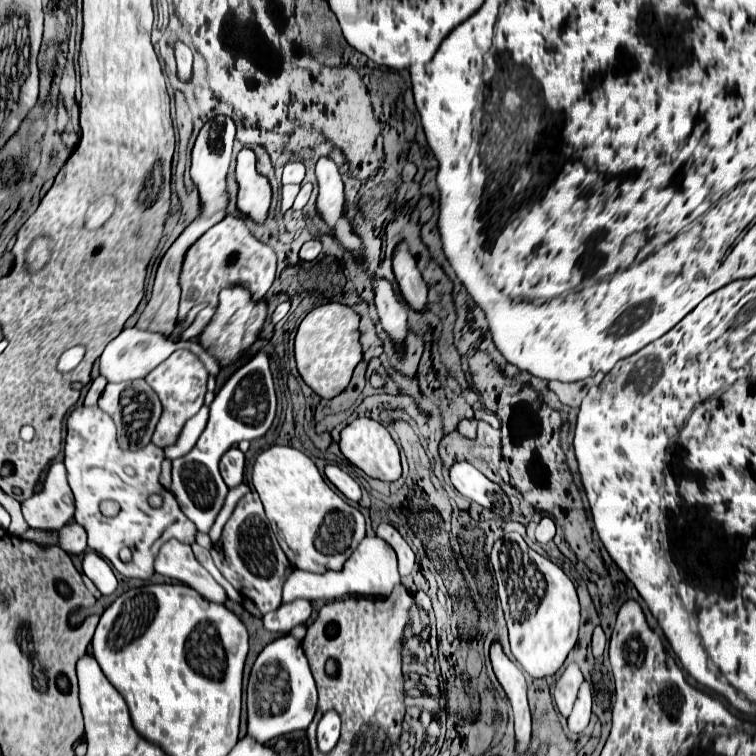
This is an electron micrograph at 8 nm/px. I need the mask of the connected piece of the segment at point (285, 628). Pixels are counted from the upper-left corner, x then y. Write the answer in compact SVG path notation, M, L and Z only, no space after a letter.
M297 599L281 605L277 611L263 615L263 627L273 633L291 633L291 629L297 623L307 621L309 615L311 615L311 603L305 599Z

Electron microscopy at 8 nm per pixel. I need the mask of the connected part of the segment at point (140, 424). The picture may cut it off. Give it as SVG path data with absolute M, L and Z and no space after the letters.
M135 379L135 381L123 381L123 383L109 383L99 397L99 407L109 413L117 425L117 437L123 447L137 449L143 447L151 441L153 429L161 417L163 405L159 403L159 397L155 391L147 385L145 379Z

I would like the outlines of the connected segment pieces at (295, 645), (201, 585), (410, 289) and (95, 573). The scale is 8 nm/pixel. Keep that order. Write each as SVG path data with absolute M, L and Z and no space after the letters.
M291 635L271 641L259 653L259 657L251 669L251 675L249 675L249 683L247 683L247 737L257 739L257 743L269 743L281 735L301 731L301 729L305 731L309 727L309 723L313 721L315 707L317 707L317 689L315 689L315 681L313 681L309 663L303 655L301 641L293 639Z
M171 539L161 547L155 559L155 571L163 577L169 577L193 587L209 601L223 603L227 599L223 587L217 585L215 579L199 565L191 547L185 543L179 543L177 539Z
M401 243L395 249L393 273L395 273L395 281L399 285L399 291L405 299L405 303L413 311L423 313L427 309L427 285L421 279L421 273L415 265L415 257L409 253L405 243Z
M85 553L83 557L83 573L95 583L101 595L111 595L117 589L117 579L107 561L103 561L97 553Z

